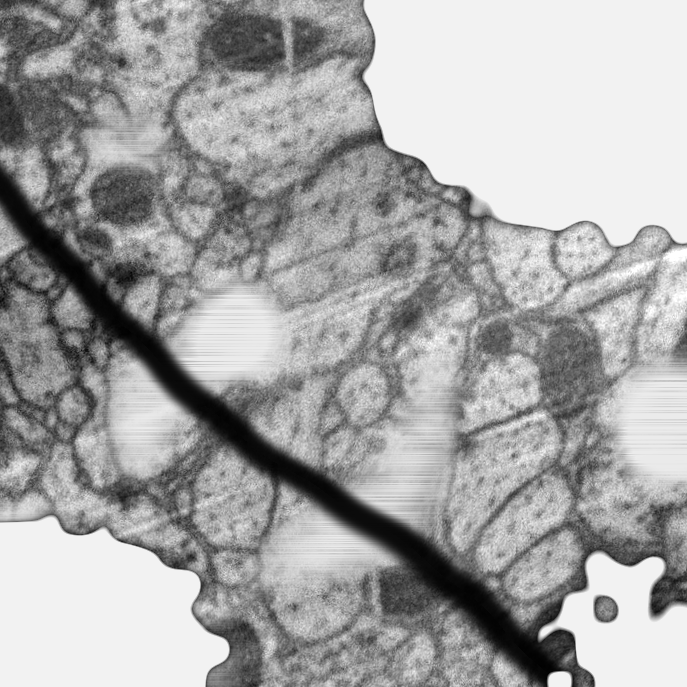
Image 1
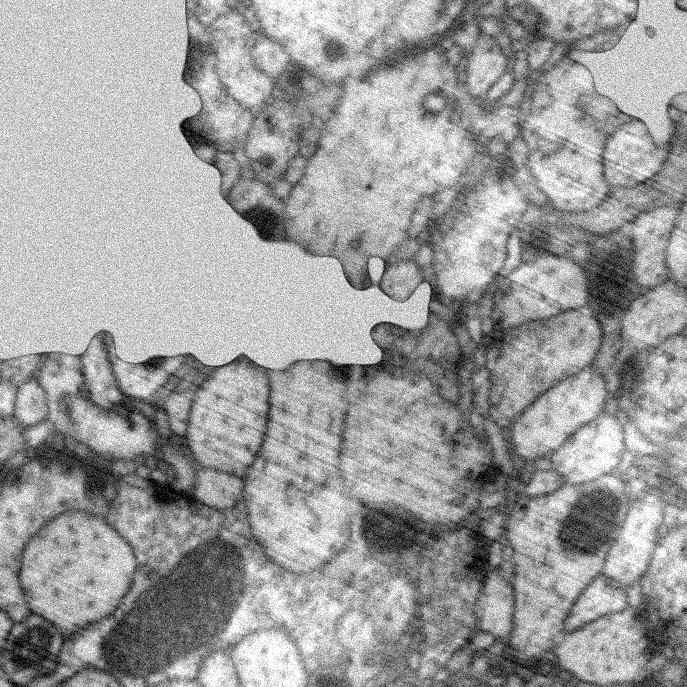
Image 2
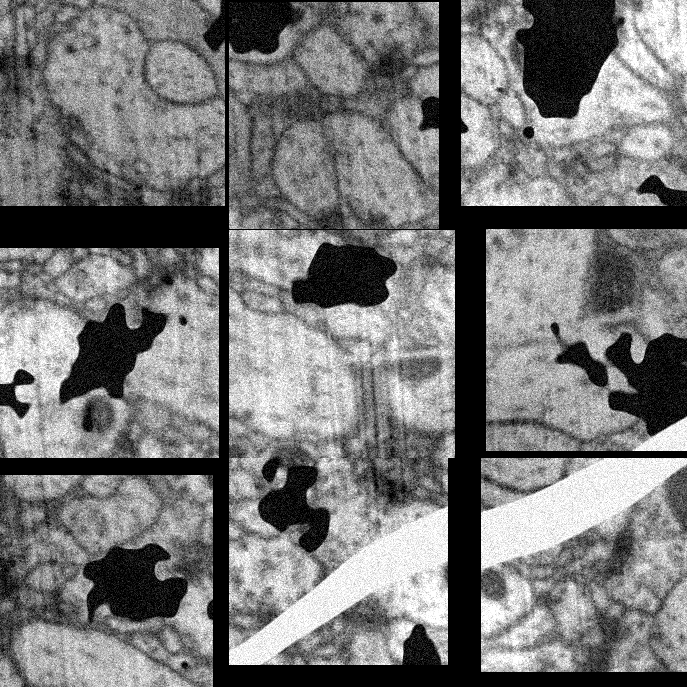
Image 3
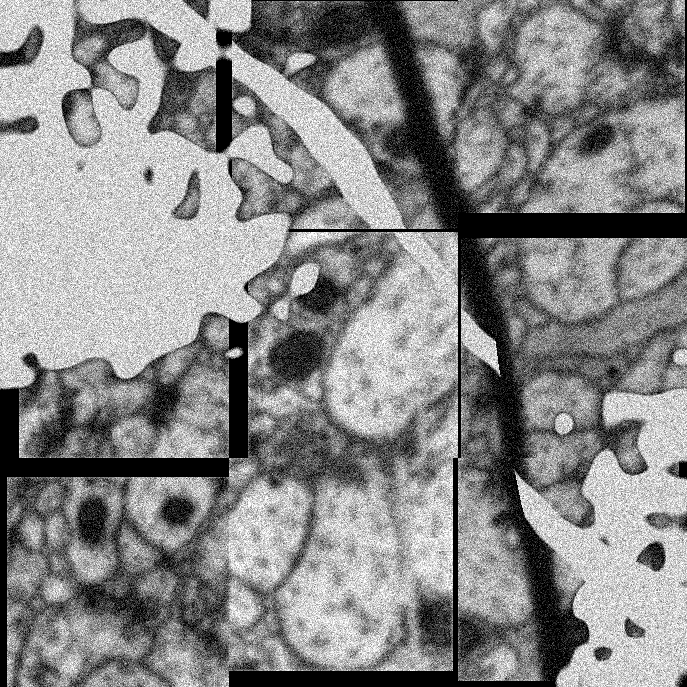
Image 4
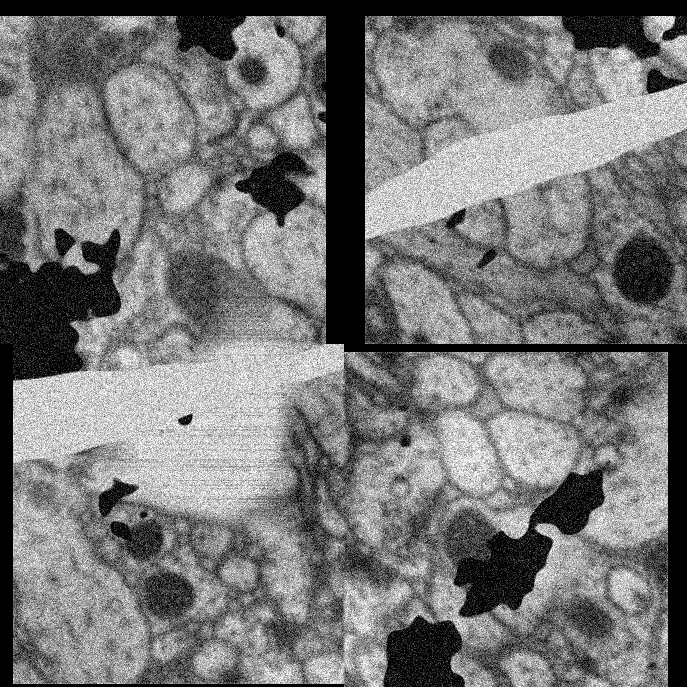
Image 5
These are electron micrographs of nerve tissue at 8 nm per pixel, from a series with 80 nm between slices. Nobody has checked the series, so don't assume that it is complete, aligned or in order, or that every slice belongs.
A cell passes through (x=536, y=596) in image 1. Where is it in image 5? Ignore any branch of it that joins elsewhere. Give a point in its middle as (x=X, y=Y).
(x=468, y=462)

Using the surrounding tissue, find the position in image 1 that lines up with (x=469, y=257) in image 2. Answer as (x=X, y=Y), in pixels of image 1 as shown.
(x=429, y=360)

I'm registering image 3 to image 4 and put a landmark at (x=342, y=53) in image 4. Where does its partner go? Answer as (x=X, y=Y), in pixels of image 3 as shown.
(x=10, y=485)

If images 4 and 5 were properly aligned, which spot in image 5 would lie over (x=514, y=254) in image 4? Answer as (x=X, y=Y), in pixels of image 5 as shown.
(x=595, y=197)

